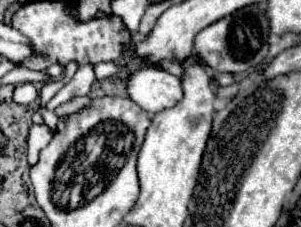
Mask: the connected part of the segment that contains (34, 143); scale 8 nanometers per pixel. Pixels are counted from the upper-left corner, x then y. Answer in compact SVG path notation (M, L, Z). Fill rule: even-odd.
M40 123L40 125L32 125L30 127L30 135L28 135L28 163L34 165L38 161L38 153L40 149L44 149L52 139L52 131L48 125Z

